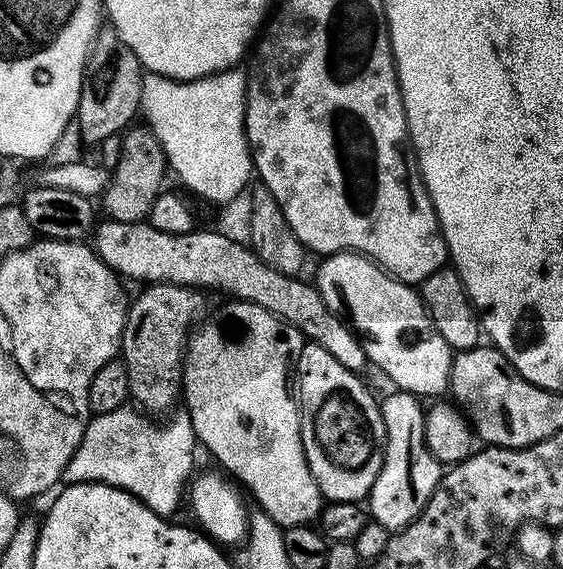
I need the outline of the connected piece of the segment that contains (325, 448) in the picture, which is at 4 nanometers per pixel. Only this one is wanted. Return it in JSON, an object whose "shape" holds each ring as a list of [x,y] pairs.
{"shape":[[[304,341],[301,356],[293,363],[293,378],[297,383],[303,451],[317,488],[327,502],[362,503],[381,472],[387,447],[380,403],[377,398],[375,402],[360,375],[345,368],[316,342]]]}

